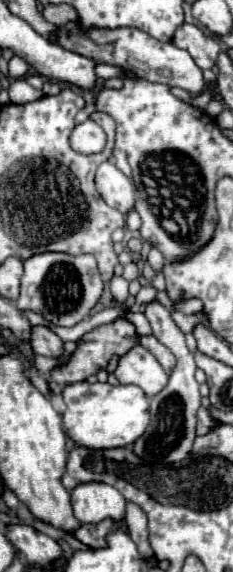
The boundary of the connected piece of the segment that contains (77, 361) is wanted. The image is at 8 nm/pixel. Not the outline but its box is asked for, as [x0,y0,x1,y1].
[50,319,138,395]

